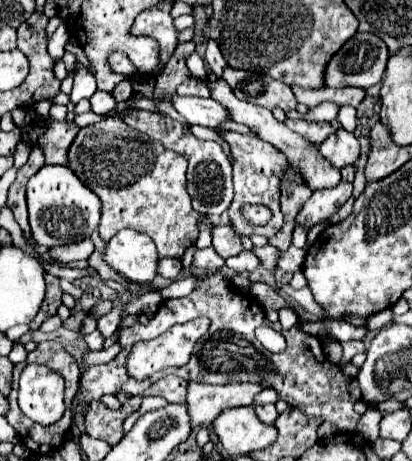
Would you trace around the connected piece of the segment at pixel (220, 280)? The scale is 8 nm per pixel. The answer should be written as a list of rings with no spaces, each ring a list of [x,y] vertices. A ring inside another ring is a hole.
[[[222,273],[202,274],[198,276],[196,288],[188,297],[180,299],[168,299],[160,305],[156,315],[140,327],[140,323],[134,323],[130,327],[124,327],[120,331],[120,343],[122,353],[102,365],[92,365],[82,375],[82,391],[78,395],[78,401],[94,401],[102,395],[110,395],[116,391],[128,391],[130,395],[144,393],[156,379],[160,379],[164,373],[154,373],[152,377],[144,381],[136,381],[128,377],[126,359],[138,341],[148,341],[158,335],[162,335],[168,327],[176,323],[186,323],[196,317],[208,317],[210,329],[208,333],[196,343],[192,357],[186,365],[168,369],[168,373],[178,375],[186,381],[200,381],[200,383],[212,383],[212,385],[226,385],[226,383],[240,383],[240,381],[252,381],[262,383],[264,387],[276,389],[280,393],[280,399],[284,399],[290,407],[302,409],[308,417],[320,417],[324,421],[332,421],[342,433],[352,433],[360,415],[354,411],[354,403],[360,399],[360,387],[356,377],[346,377],[342,369],[334,363],[330,363],[322,353],[322,343],[318,337],[312,337],[308,333],[302,333],[298,325],[284,331],[280,323],[270,323],[266,315],[262,313],[262,305],[252,297],[244,295],[240,289],[226,283],[226,275]],[[260,325],[270,325],[278,333],[286,337],[286,351],[284,353],[270,353],[266,351],[258,339],[254,337],[254,329]]]

